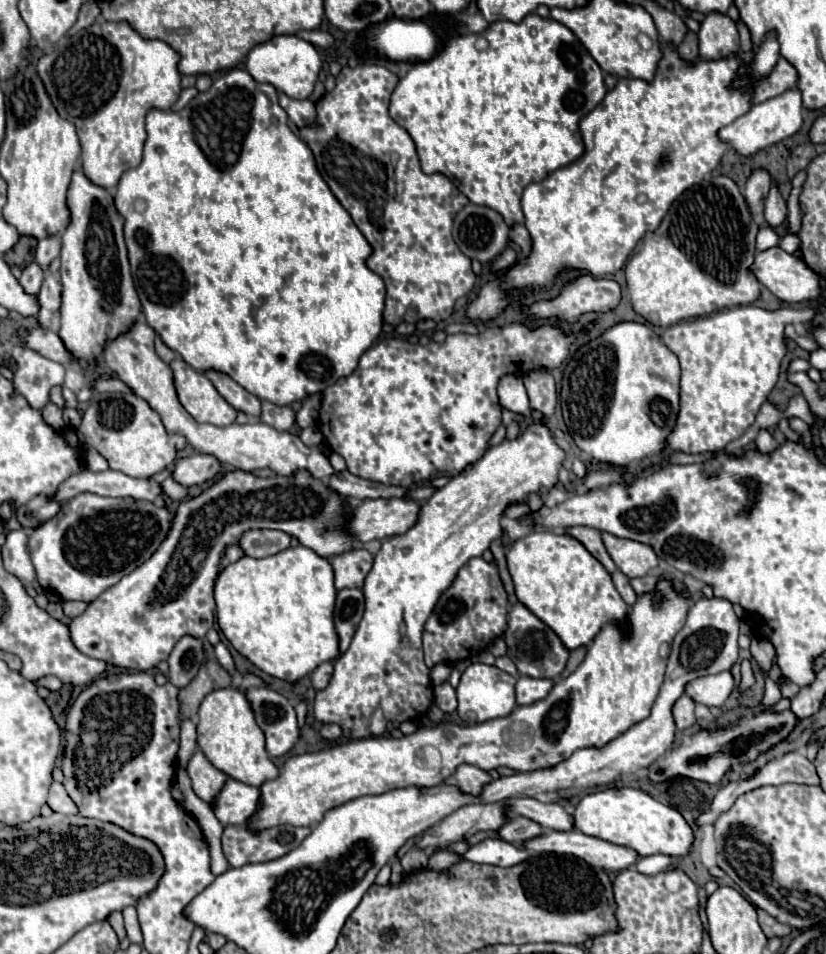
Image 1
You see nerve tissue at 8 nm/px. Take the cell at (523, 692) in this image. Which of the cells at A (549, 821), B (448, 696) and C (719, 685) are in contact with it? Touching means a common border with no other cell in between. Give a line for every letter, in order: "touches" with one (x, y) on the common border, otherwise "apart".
A: apart
B: apart
C: apart

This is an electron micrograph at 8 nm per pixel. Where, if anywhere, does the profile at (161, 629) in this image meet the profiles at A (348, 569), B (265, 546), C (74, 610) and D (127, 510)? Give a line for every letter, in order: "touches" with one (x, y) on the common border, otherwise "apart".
A: touches (343, 552)
B: touches (265, 528)
C: touches (81, 613)
D: touches (141, 563)

